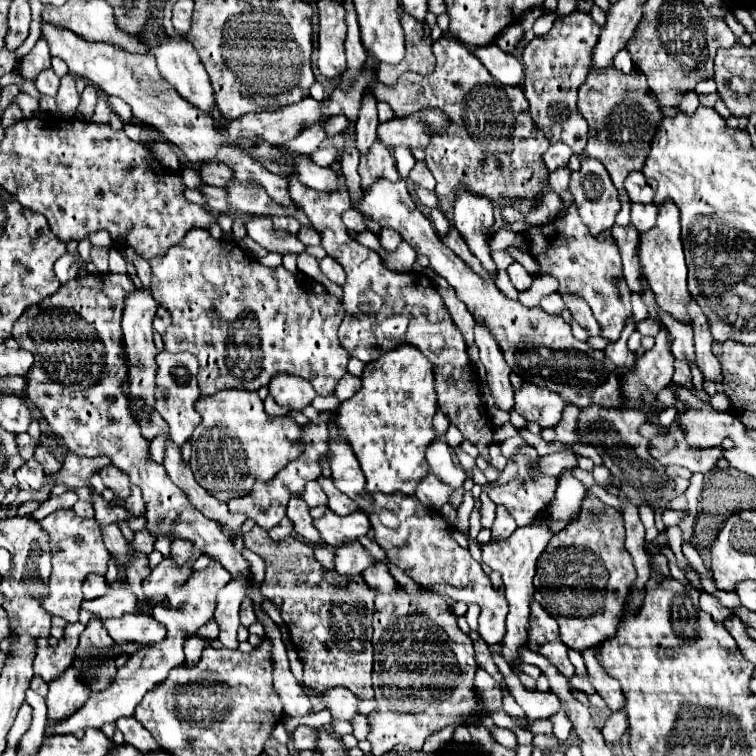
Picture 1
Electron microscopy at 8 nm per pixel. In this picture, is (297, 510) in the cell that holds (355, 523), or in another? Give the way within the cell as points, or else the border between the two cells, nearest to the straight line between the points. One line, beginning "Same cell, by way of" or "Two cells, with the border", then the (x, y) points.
Two cells, with the border (313, 520), (313, 525), (315, 525), (316, 530), (318, 530), (318, 532), (320, 533), (320, 538), (323, 540), (323, 545)

